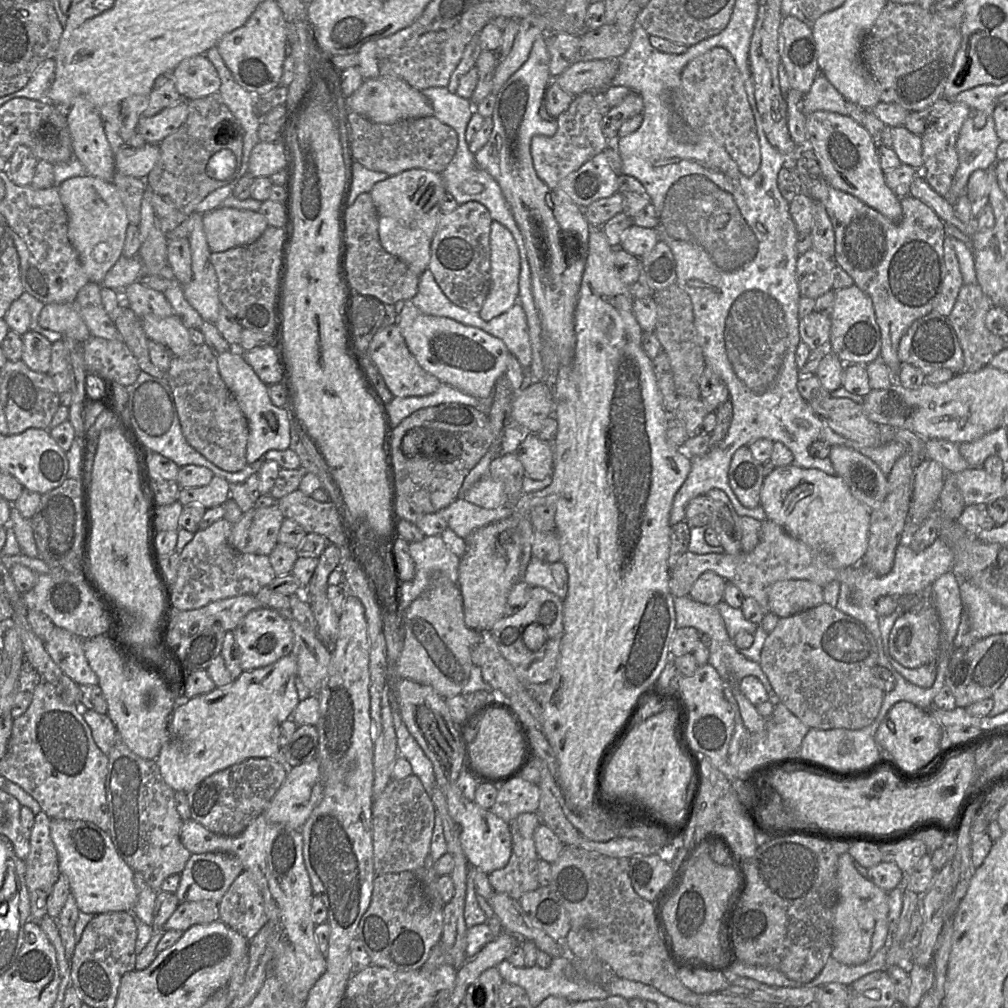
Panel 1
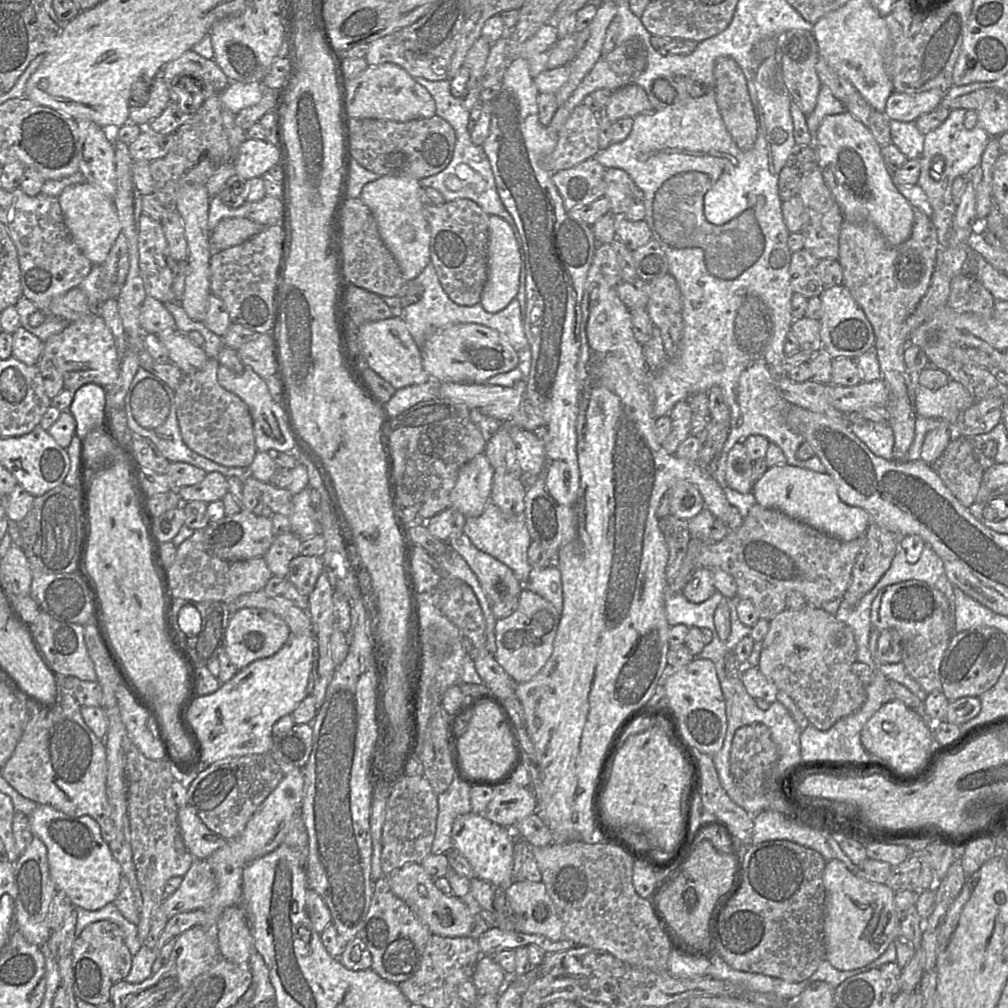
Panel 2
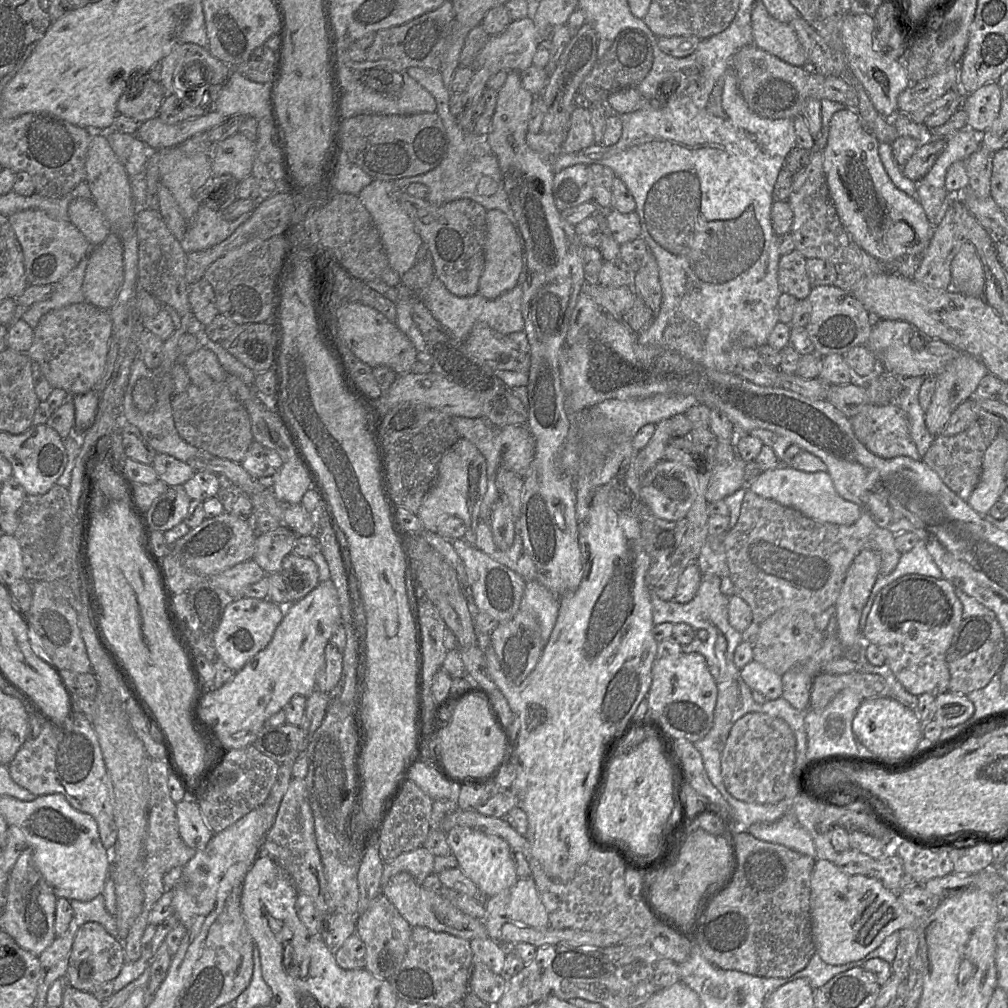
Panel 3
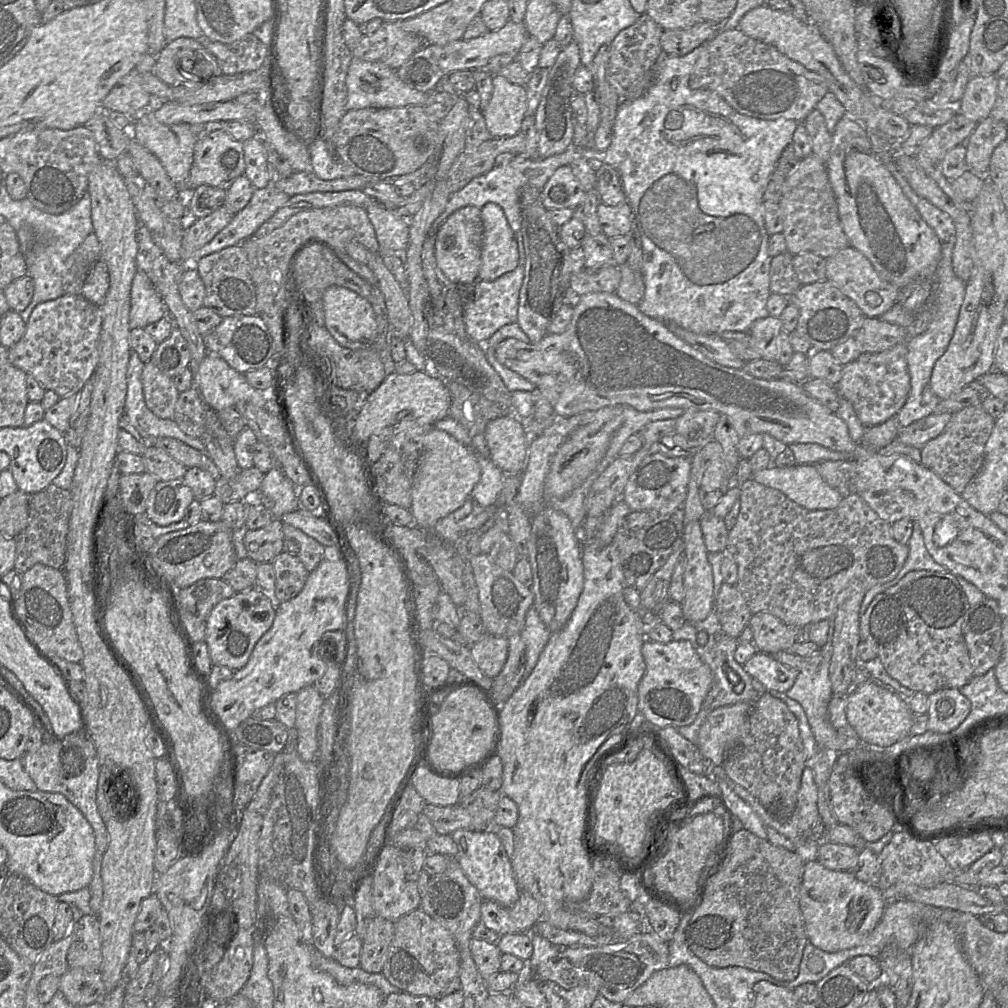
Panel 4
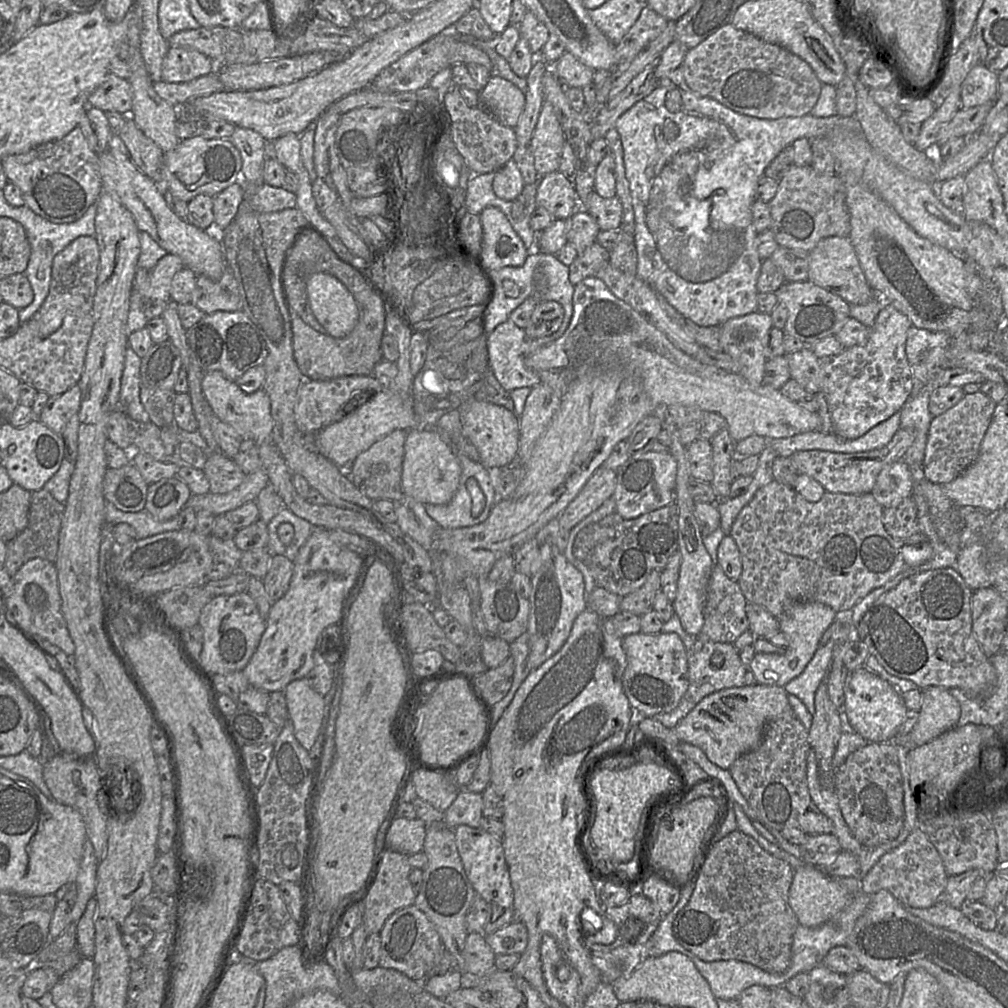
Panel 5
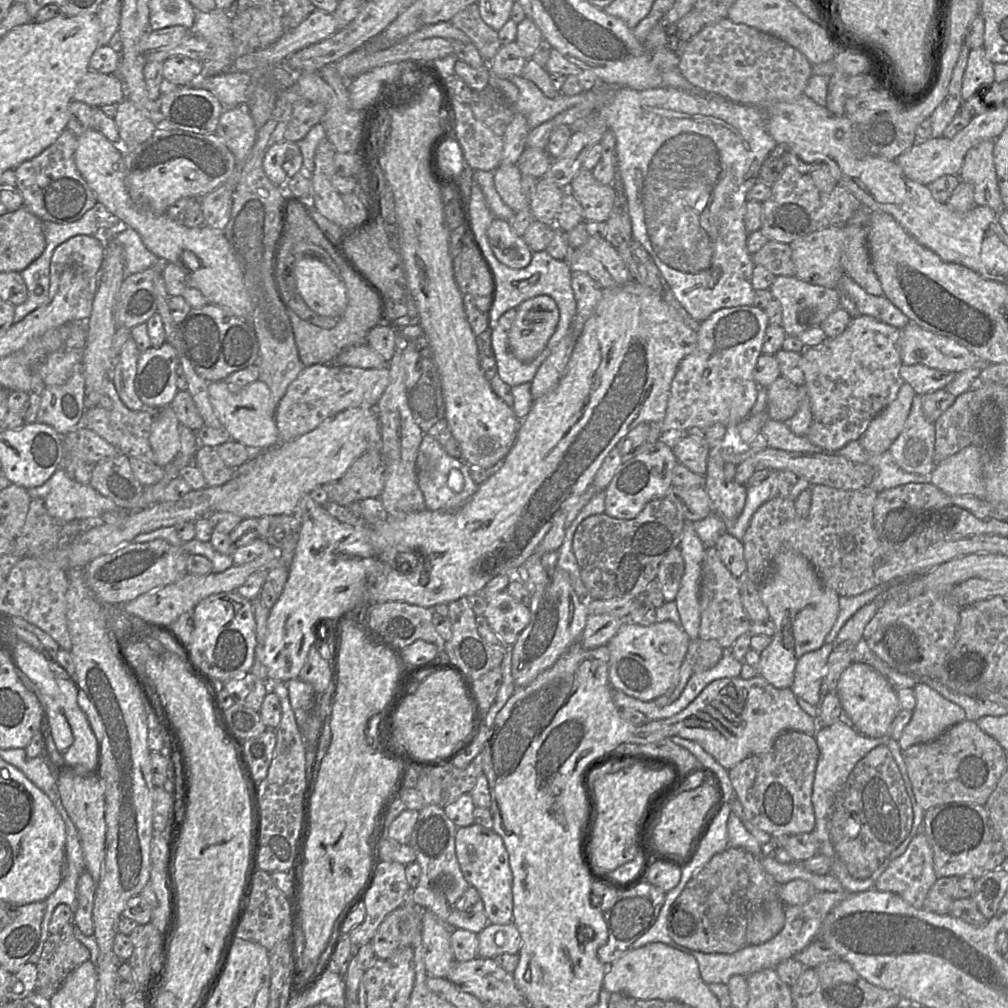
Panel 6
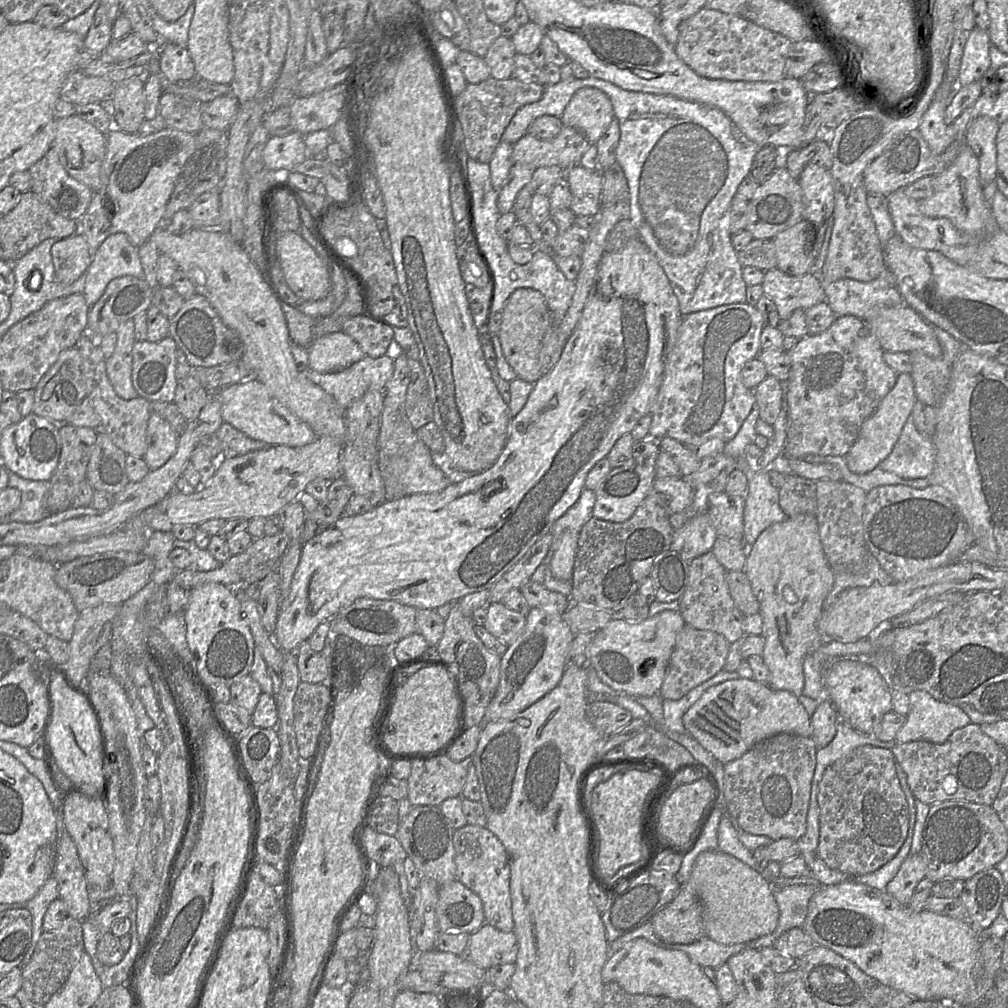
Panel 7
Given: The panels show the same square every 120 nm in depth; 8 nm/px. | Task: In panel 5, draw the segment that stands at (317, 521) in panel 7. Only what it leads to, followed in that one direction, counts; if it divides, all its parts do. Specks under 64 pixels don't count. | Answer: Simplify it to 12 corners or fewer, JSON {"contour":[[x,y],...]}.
{"contour":[[394,430],[344,471],[370,499],[399,501],[408,430]]}

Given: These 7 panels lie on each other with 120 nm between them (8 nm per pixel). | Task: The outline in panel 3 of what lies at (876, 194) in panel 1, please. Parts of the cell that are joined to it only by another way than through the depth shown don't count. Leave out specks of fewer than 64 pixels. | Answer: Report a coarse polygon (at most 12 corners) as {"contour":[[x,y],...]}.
{"contour":[[844,108],[823,168],[851,241],[886,263],[934,228],[897,188],[879,141]]}

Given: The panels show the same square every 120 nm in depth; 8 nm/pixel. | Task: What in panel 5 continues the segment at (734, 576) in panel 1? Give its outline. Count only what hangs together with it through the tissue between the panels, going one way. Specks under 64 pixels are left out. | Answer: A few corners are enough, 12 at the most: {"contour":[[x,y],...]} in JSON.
{"contour":[[775,480],[729,533],[746,600],[851,611],[934,553],[871,493]]}

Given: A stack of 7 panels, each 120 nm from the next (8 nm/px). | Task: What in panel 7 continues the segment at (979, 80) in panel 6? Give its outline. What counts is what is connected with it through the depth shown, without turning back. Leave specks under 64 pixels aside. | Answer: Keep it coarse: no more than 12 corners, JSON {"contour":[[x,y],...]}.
{"contour":[[977,26],[964,46],[957,86],[991,66],[988,30]]}

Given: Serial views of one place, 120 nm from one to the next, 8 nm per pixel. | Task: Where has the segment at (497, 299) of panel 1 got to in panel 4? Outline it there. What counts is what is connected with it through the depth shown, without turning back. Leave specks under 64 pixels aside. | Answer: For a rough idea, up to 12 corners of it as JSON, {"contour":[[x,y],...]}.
{"contour":[[488,202],[478,280],[519,264],[518,243],[503,209]]}

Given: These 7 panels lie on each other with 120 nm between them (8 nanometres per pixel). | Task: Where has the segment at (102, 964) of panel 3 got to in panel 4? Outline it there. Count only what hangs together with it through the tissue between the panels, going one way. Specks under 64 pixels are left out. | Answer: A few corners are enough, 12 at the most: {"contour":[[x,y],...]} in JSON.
{"contour":[[83,915],[67,955],[69,968],[100,972],[98,916]]}

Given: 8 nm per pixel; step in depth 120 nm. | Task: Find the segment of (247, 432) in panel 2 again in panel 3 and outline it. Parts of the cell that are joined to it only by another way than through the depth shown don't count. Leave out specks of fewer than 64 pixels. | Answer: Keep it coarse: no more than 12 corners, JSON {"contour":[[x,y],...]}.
{"contour":[[226,383],[172,397],[176,430],[241,464],[250,417]]}

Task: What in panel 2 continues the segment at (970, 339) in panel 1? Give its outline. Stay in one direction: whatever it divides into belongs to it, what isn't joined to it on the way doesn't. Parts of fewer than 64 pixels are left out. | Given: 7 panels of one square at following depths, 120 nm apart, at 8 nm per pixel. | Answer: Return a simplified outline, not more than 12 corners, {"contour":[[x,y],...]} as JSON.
{"contour":[[971,272],[951,280],[947,305],[991,318],[997,300]]}

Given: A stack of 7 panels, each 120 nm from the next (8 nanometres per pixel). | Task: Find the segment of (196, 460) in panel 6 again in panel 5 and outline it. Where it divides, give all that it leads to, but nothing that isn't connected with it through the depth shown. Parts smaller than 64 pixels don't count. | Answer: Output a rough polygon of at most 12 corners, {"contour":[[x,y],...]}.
{"contour":[[221,451],[203,472],[210,492],[231,492],[247,475]]}

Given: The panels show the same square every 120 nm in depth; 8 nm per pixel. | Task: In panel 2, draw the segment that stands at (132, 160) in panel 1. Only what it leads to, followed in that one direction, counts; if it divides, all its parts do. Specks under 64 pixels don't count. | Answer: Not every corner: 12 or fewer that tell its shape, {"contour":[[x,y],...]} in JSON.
{"contour":[[149,127],[128,145],[133,161],[164,157],[175,132],[162,135]]}

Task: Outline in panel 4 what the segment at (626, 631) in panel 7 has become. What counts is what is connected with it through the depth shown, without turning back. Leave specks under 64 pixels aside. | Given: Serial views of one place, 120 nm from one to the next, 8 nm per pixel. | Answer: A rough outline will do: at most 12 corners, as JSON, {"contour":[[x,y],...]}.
{"contour":[[646,638],[637,712],[693,723],[713,682],[688,640]]}

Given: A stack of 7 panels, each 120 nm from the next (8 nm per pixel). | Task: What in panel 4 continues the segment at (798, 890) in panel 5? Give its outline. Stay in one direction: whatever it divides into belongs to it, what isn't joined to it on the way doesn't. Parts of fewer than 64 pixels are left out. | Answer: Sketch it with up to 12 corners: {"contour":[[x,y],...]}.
{"contour":[[805,863],[808,940],[833,953],[881,920],[882,890],[853,872]]}

